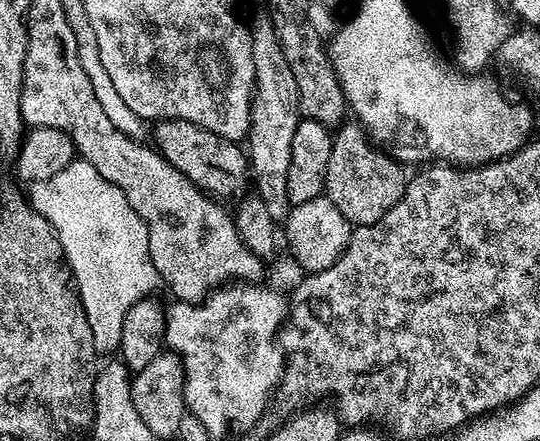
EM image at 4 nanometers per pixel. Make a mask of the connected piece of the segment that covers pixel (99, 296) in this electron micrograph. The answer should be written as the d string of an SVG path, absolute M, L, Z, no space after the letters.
M89 164L82 166L83 173L75 173L76 171L68 171L59 173L53 179L45 179L44 181L30 182L31 197L29 193L29 203L37 211L37 215L41 215L54 227L57 239L63 248L63 260L67 263L67 268L71 270L71 279L75 287L75 292L79 294L85 315L89 319L89 331L93 331L93 347L96 354L111 353L107 355L118 354L119 344L121 343L121 326L125 323L125 315L129 311L129 307L133 307L133 303L150 298L155 288L160 288L159 272L157 267L153 267L151 256L149 255L149 235L147 234L147 225L141 219L141 215L137 215L137 211L133 211L133 207L129 207L129 199L125 199L125 195L121 191L121 187L117 187L105 179L97 171L97 167Z

